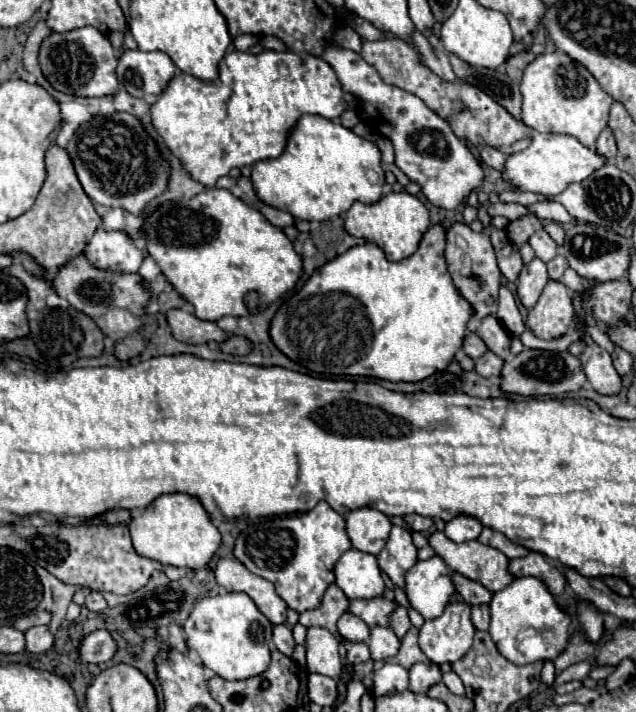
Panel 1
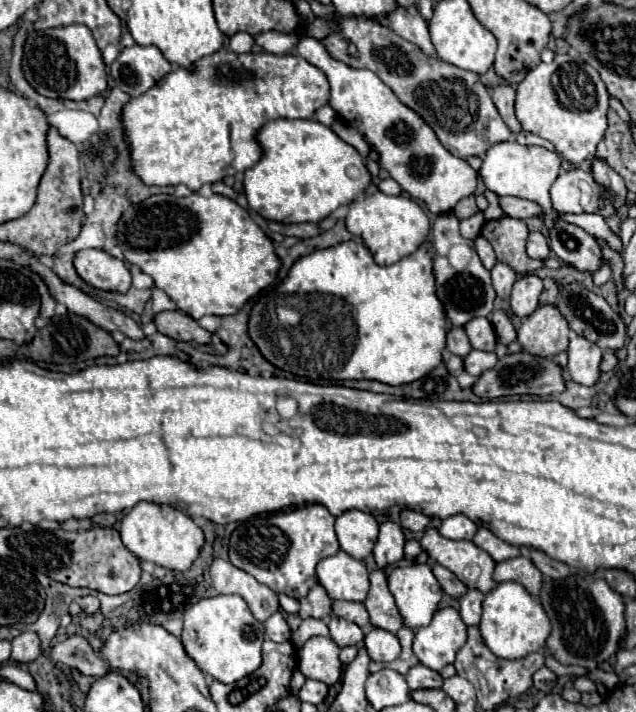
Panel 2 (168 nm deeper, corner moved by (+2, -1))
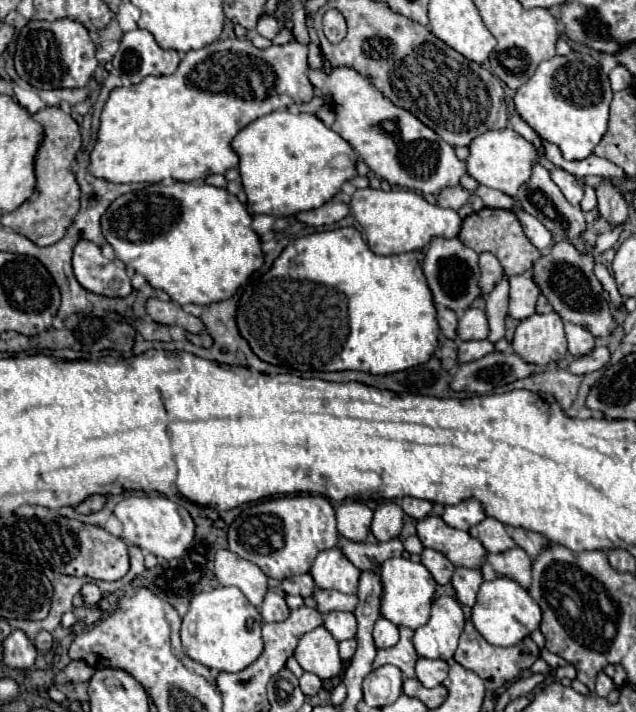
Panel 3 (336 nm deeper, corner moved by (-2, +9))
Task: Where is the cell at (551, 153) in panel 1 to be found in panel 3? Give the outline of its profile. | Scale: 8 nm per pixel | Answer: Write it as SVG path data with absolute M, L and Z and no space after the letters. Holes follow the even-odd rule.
M512 128L490 130L490 132L484 132L482 136L476 136L470 142L468 152L470 152L466 158L468 174L478 184L500 190L508 196L516 196L518 188L530 178L532 164L538 160L538 150L530 142L526 142L518 132L514 132Z

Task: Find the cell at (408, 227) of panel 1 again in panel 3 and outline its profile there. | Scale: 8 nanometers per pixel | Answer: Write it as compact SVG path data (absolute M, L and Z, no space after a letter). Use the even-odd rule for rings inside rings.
M356 190L350 202L354 218L360 222L366 242L374 254L400 254L400 252L412 252L422 250L430 244L432 238L456 238L460 232L462 218L450 210L440 208L436 204L426 202L420 194L414 190Z

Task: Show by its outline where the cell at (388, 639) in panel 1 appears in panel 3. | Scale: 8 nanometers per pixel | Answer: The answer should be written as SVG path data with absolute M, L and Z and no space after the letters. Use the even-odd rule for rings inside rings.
M380 616L374 624L374 644L376 648L392 648L398 642L398 626Z

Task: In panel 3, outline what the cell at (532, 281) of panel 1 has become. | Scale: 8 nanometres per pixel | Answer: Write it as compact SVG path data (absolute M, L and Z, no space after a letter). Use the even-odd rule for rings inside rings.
M528 274L512 276L510 280L510 304L508 304L508 316L516 320L524 320L534 314L536 298L540 296L538 286Z

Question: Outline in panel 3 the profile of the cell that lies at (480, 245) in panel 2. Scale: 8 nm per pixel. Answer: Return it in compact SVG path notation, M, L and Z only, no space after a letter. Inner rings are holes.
M482 252L480 254L480 280L478 280L478 286L482 290L482 298L486 298L494 286L502 280L502 266L498 262L498 258L490 252Z

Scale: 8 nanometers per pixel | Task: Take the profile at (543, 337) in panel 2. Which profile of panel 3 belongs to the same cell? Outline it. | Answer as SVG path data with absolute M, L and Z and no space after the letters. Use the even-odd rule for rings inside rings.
M556 312L550 314L534 314L526 320L522 320L516 328L514 340L512 340L514 354L518 354L524 362L536 364L538 368L546 368L548 362L560 362L566 356L566 334L564 334L564 322Z

